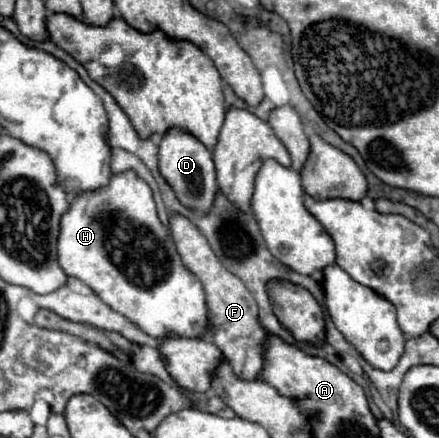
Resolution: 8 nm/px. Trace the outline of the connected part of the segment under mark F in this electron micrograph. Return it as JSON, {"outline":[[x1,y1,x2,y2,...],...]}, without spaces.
{"outline":[[172,212,170,234,174,238,174,244,178,248,182,262,204,286,206,304,208,304,208,318,216,326,216,332,212,334,210,340,232,362,234,372,240,378,256,380,262,370,262,352,264,352,264,340,266,340,268,332,258,322,258,306,254,302,254,296,246,290,244,282,238,276,230,274,222,266,222,262,218,262,218,256,210,250,206,236,186,216]]}

